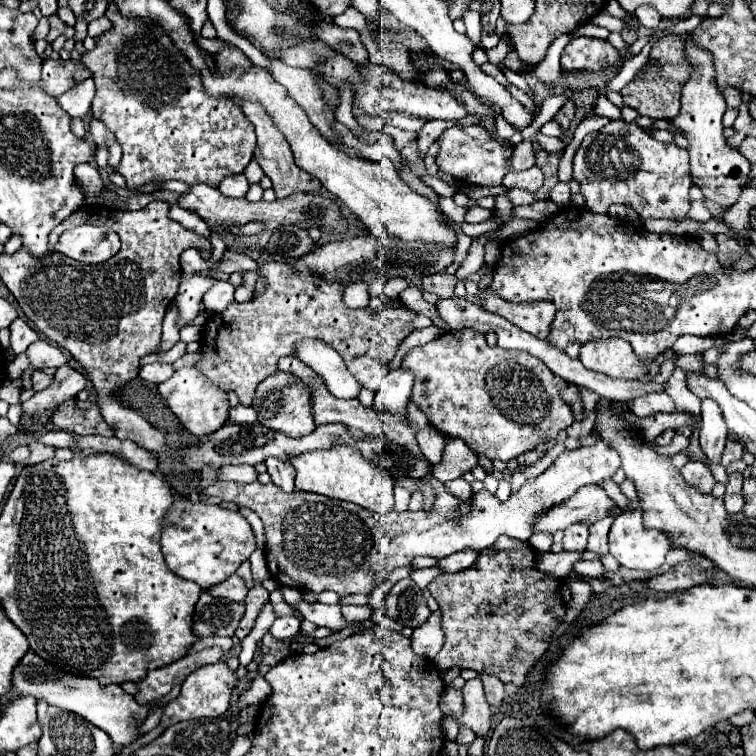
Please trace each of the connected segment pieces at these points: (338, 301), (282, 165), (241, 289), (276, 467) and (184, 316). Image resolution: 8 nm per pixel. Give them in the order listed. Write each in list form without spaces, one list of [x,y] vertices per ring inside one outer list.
[[[262,262],[258,266],[264,282],[266,282],[266,290],[258,296],[254,296],[248,302],[232,302],[224,312],[214,312],[202,332],[202,358],[198,360],[196,368],[200,368],[214,384],[218,384],[222,390],[226,392],[236,392],[240,404],[250,406],[252,404],[252,396],[256,392],[256,386],[280,372],[278,370],[278,360],[284,356],[294,356],[296,346],[302,340],[314,338],[314,340],[322,340],[328,346],[332,346],[342,358],[346,368],[354,374],[354,378],[370,390],[378,390],[378,384],[386,378],[388,374],[388,362],[394,358],[400,342],[412,332],[410,320],[416,316],[416,312],[408,310],[408,308],[384,308],[380,312],[372,312],[370,308],[364,310],[350,310],[342,304],[342,290],[338,288],[338,284],[326,284],[324,280],[316,280],[312,274],[302,272],[302,274],[294,274],[286,264],[282,262]]]
[[[234,96],[232,102],[242,108],[244,116],[248,118],[248,122],[252,122],[254,128],[256,128],[258,142],[256,142],[256,150],[254,150],[254,160],[260,164],[260,168],[264,170],[264,174],[272,180],[272,188],[276,192],[276,198],[286,198],[286,196],[296,194],[296,192],[318,192],[320,190],[320,180],[314,178],[312,174],[308,174],[306,170],[302,170],[302,168],[296,166],[288,140],[276,128],[276,124],[272,122],[272,118],[264,110],[264,106],[260,102],[250,102],[250,100],[244,100],[240,96]]]
[[[244,272],[244,280],[236,290],[236,300],[248,300],[252,296],[252,288],[254,288],[254,282],[250,282],[250,272]]]
[[[266,458],[266,466],[268,466],[268,474],[272,476],[272,482],[282,488],[284,492],[294,492],[294,466],[286,464],[278,458]]]
[[[182,274],[180,288],[174,300],[180,310],[180,326],[186,326],[200,312],[202,296],[212,288],[214,282],[214,278],[204,278],[200,274]]]

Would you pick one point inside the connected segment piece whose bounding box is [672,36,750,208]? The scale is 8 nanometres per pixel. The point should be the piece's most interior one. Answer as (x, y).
(720, 172)

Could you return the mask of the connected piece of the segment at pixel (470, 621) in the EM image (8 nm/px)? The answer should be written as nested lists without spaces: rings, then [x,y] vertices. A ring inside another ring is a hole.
[[[500,536],[490,550],[480,552],[480,558],[474,566],[464,572],[438,576],[428,584],[430,594],[440,606],[442,632],[446,638],[442,650],[434,658],[434,664],[440,670],[460,666],[472,668],[478,674],[494,674],[502,682],[512,682],[518,686],[524,684],[528,670],[548,650],[552,630],[562,622],[566,614],[564,602],[556,594],[556,580],[534,568],[534,556],[536,552],[530,544],[510,540],[510,536]]]

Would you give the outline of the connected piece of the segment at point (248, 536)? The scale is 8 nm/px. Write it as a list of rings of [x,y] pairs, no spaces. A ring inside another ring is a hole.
[[[178,498],[166,516],[162,532],[162,552],[168,568],[202,586],[204,590],[232,576],[238,566],[256,550],[250,524],[234,510]]]

